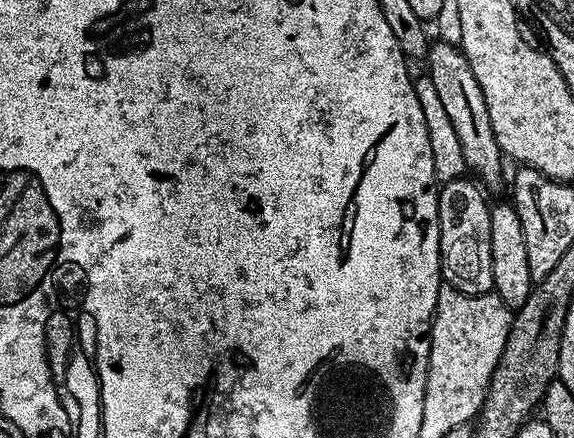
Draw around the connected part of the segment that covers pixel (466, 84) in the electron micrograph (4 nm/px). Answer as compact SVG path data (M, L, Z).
M437 39L429 47L426 57L426 75L433 80L435 92L443 103L447 117L458 134L459 145L467 167L476 171L475 179L489 193L505 187L504 164L506 157L498 146L498 138L494 138L494 126L490 122L490 110L486 110L486 98L482 98L482 86L478 86L478 78L474 78L474 70L470 70L470 62L464 53L454 44L447 44L445 40Z

